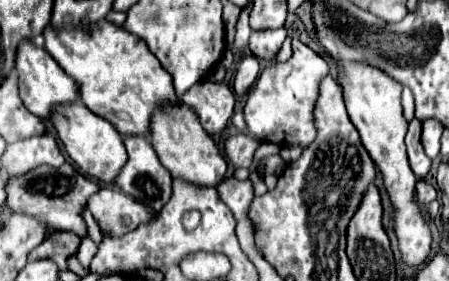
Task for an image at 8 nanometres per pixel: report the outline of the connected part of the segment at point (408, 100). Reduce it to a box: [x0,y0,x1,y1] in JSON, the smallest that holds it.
[401,87,414,122]

